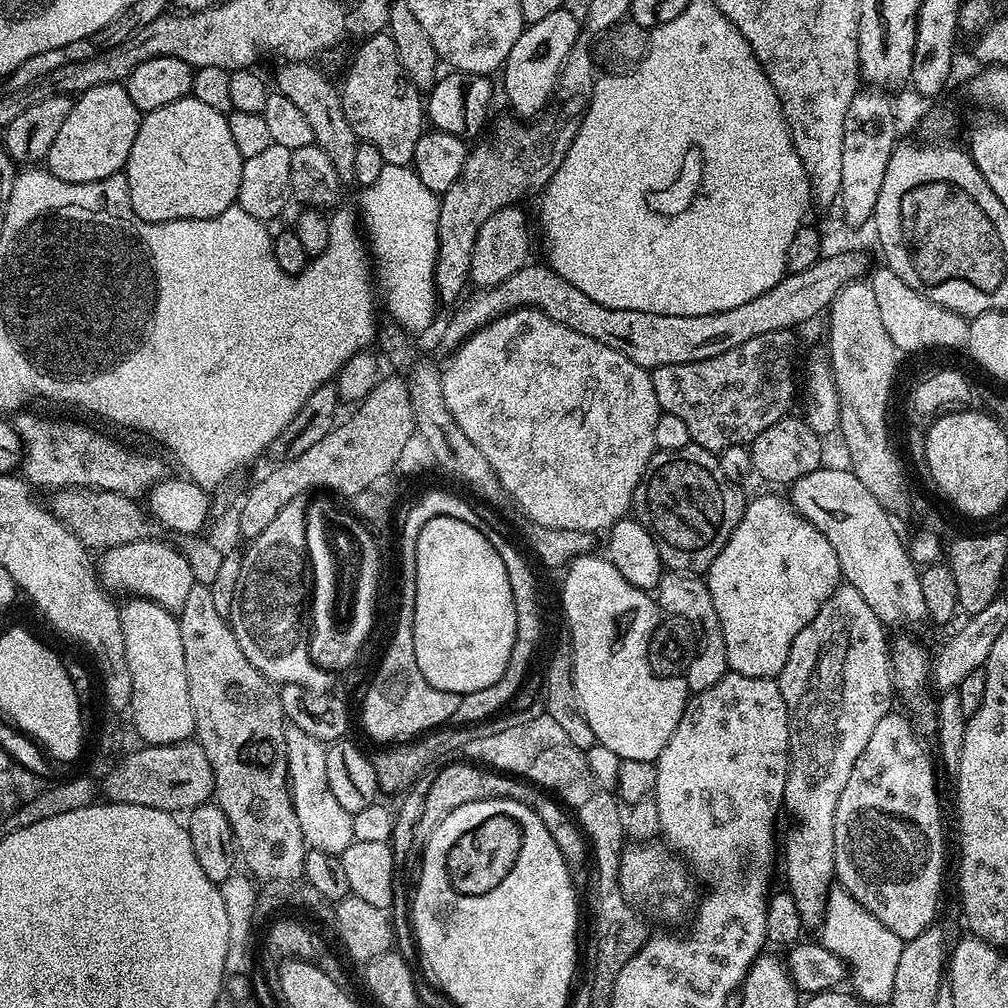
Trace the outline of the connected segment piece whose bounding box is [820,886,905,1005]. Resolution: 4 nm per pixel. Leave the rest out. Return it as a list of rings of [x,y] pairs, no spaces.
[[[839,886],[833,887],[828,895],[820,934],[820,942],[832,953],[842,957],[850,967],[853,993],[863,1003],[887,1005],[892,999],[898,958],[905,945],[903,940],[882,926],[878,918],[874,918],[852,895]]]

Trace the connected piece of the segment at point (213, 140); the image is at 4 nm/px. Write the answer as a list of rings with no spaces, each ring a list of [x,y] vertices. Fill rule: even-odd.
[[[192,95],[140,117],[126,165],[130,206],[151,224],[214,218],[236,204],[244,159],[234,146],[228,117]]]

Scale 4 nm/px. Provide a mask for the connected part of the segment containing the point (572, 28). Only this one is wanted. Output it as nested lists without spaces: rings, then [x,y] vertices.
[[[559,8],[554,10],[554,14],[546,14],[546,18],[538,18],[538,22],[528,24],[518,42],[514,42],[514,50],[510,50],[506,58],[502,69],[504,96],[513,108],[509,109],[517,117],[535,118],[549,107],[553,99],[562,66],[570,50],[581,39],[581,17],[579,20],[570,8]]]

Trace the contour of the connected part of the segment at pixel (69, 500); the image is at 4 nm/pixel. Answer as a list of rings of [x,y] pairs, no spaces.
[[[65,488],[51,493],[50,507],[63,524],[68,525],[89,550],[107,550],[135,540],[151,540],[157,535],[158,525],[131,496],[101,488]]]

